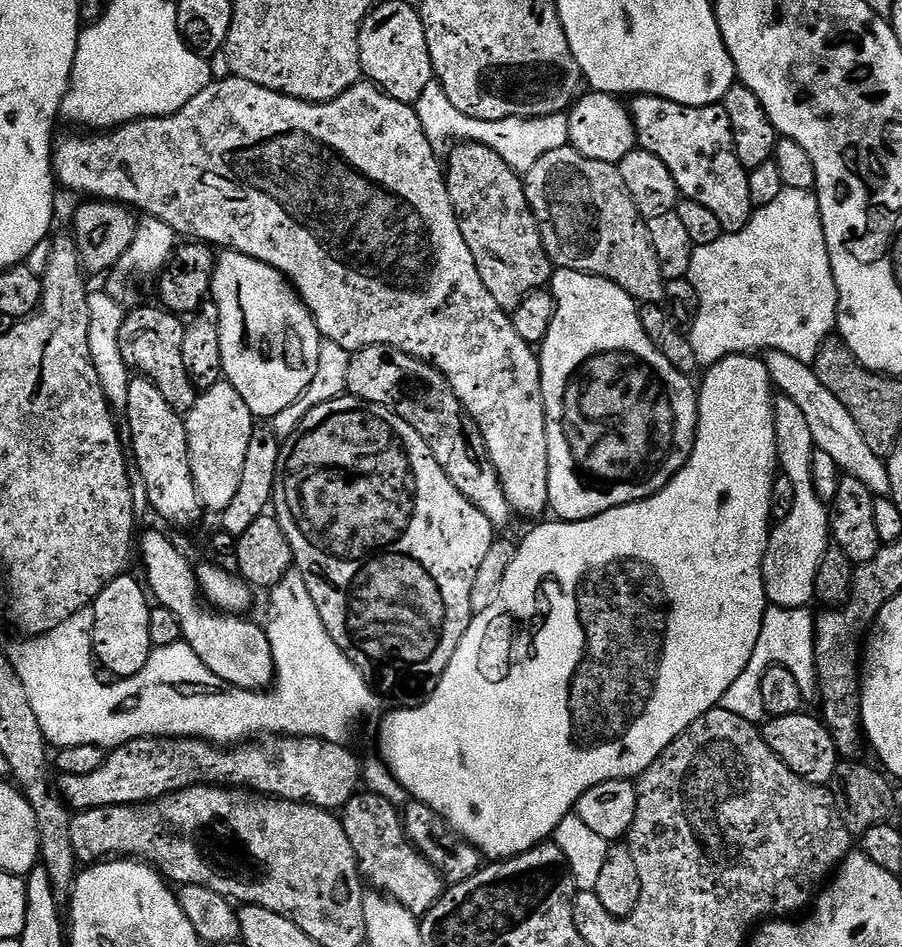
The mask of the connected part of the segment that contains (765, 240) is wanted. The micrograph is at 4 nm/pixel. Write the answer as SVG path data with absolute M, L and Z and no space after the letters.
M785 188L782 194L778 194L778 198L774 198L774 202L770 202L770 206L756 208L755 211L753 211L750 222L742 230L725 232L722 238L718 238L718 242L710 242L710 246L696 248L692 254L690 270L688 271L686 279L694 286L694 290L698 294L698 302L700 303L698 306L698 314L694 318L692 325L690 325L690 331L687 333L687 338L694 348L695 357L700 366L717 364L718 362L722 362L722 358L726 358L727 356L760 354L765 350L768 352L790 354L790 358L798 358L798 362L815 365L818 350L824 345L825 340L833 335L834 329L836 328L838 286L834 282L834 274L830 266L830 254L826 246L824 227L820 221L820 207L816 201L815 191L803 192L802 190Z

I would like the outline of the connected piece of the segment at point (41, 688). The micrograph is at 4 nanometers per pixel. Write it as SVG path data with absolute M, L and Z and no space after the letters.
M291 571L270 590L272 609L269 610L266 631L276 663L276 678L270 690L236 688L222 682L204 665L202 658L186 643L153 648L146 666L138 674L117 679L110 684L100 680L97 661L92 654L92 627L94 614L91 608L70 614L66 622L58 622L54 630L35 638L25 639L20 653L12 656L22 686L30 697L30 710L38 717L38 726L53 749L70 746L98 746L111 750L143 736L153 738L195 738L211 740L217 746L236 746L253 738L303 738L316 736L335 744L351 741L352 731L363 716L376 708L377 693L368 679L342 654L342 650L330 638L310 590L298 571Z

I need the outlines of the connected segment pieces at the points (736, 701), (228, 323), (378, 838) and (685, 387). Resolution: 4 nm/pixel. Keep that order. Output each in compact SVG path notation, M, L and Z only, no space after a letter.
M768 607L766 614L762 618L762 634L758 634L758 646L754 646L754 654L750 658L750 662L746 662L746 670L742 670L742 674L738 674L734 686L730 686L730 690L726 690L726 694L720 699L719 707L730 710L730 714L738 714L738 718L746 718L746 722L759 725L766 716L762 706L762 690L760 689L762 686L762 674L766 674L766 670L776 664L790 670L790 674L794 674L798 686L802 686L802 694L805 698L812 698L817 695L818 681L816 679L816 655L814 654L816 616L810 613L811 611L808 608Z
M231 250L221 251L219 255L217 255L210 300L211 303L216 305L218 318L220 319L220 333L222 334L222 366L224 367L223 379L227 381L227 383L232 384L234 390L238 390L238 394L242 394L242 402L246 402L246 406L250 406L253 417L271 418L278 414L282 414L282 410L286 410L286 406L290 406L290 402L297 400L302 394L302 390L306 390L306 386L310 386L310 382L314 382L314 374L318 374L318 354L320 353L322 337L318 330L318 326L314 322L314 318L308 313L308 307L301 302L299 294L296 293L296 289L289 284L288 279L286 279L278 270L266 266L266 262L258 262L246 254Z
M361 790L354 798L350 798L350 802L346 802L346 806L339 813L339 818L346 830L346 838L350 838L350 846L354 846L360 875L373 889L382 890L383 895L395 900L406 910L410 910L417 918L423 918L440 901L446 891L444 879L406 838L406 830L402 826L400 808L397 805L386 802L386 798L378 794Z
M565 268L553 271L550 281L550 291L556 299L554 322L546 334L543 344L539 345L540 377L542 378L542 398L546 410L546 442L548 443L548 506L551 515L564 522L573 520L589 520L611 508L623 504L633 504L639 500L650 498L658 490L662 490L686 466L696 441L698 426L698 388L687 375L680 373L663 356L661 345L652 340L642 330L640 310L637 301L633 300L626 290L622 290L612 280L603 280L590 274L582 274Z

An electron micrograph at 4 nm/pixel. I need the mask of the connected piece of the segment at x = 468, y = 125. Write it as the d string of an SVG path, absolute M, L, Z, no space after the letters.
M433 82L422 90L422 98L414 105L418 118L422 122L422 130L426 130L426 138L437 146L443 146L447 140L451 142L471 142L490 146L498 154L502 154L505 162L515 172L526 174L538 162L538 158L550 154L550 150L562 150L569 147L570 126L565 113L535 116L534 118L506 118L505 120L479 120L462 114L457 110L450 98L446 98L446 90L441 84Z

